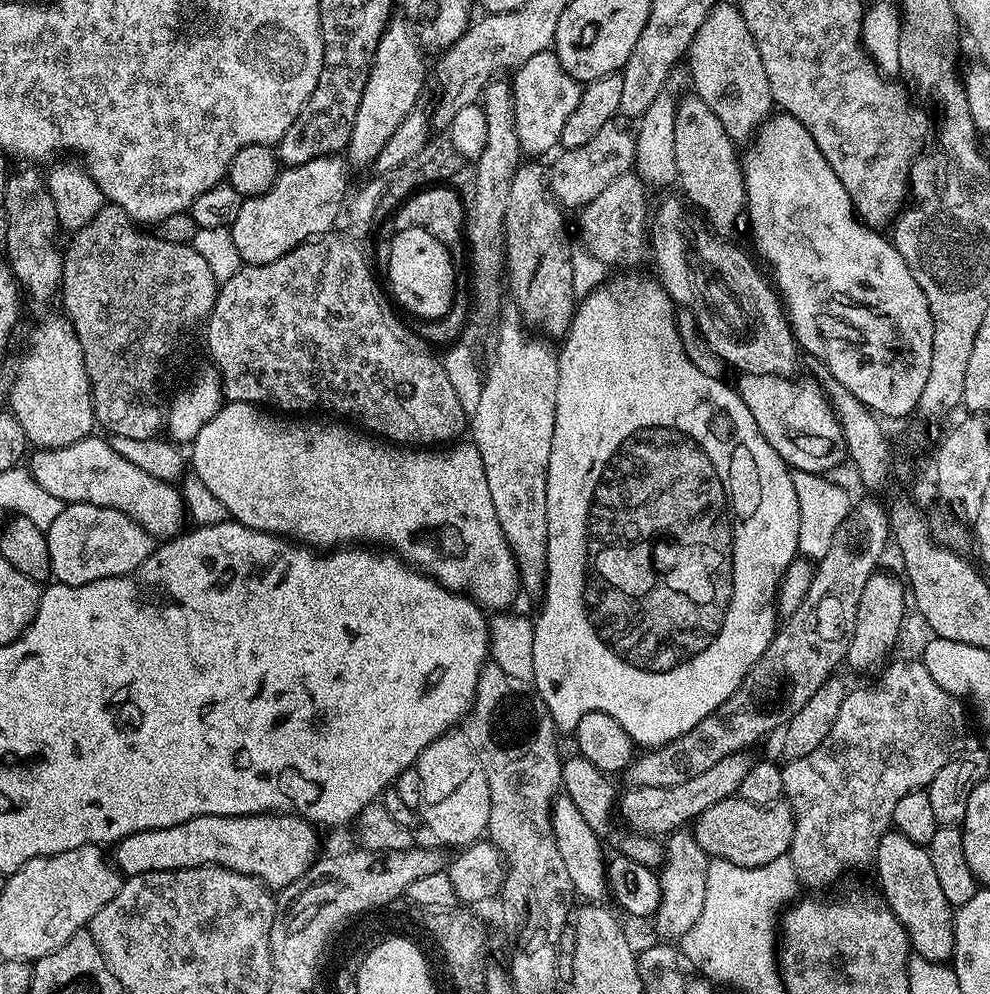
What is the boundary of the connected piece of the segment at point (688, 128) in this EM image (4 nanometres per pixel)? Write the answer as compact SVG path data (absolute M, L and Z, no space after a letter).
M689 94L685 100L681 99L676 106L674 114L674 162L676 163L676 179L678 188L688 195L687 203L704 211L708 219L707 227L717 235L729 235L735 230L736 223L741 223L746 212L748 199L746 198L746 186L744 185L744 170L741 157L736 156L737 145L726 134L726 126L718 122L718 114L702 102L702 98L695 94Z

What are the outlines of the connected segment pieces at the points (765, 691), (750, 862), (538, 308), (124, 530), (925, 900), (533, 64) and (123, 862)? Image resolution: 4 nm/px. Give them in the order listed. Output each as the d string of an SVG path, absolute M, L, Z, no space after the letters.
M876 500L851 505L848 517L834 530L830 550L815 565L812 581L794 614L777 627L770 646L746 674L738 690L718 710L686 734L674 738L661 748L637 755L627 769L628 784L642 786L678 786L710 770L722 758L748 750L767 732L791 721L792 716L814 697L818 688L833 677L839 664L848 658L850 638L854 638L854 618L858 618L858 598L866 590L872 573L877 571L880 555L890 544L888 510Z
M734 795L707 808L695 821L694 835L698 846L702 846L709 858L734 862L734 866L757 868L788 854L794 838L795 821L787 799L762 805L746 802Z
M540 162L521 163L520 169L514 174L514 182L510 182L510 202L506 202L506 280L508 276L517 306L548 338L560 338L567 333L578 307L572 265L574 248L568 241L568 228L564 225L563 214L560 204L549 191L549 173L545 165L540 165Z
M69 504L61 507L61 512L52 520L52 525L47 525L49 568L52 571L51 579L58 584L66 586L82 586L102 578L114 578L130 574L152 552L154 538L138 522L134 522L126 514L113 508L103 508L93 504Z
M889 830L882 842L878 842L875 868L876 880L880 883L878 891L898 922L902 922L911 951L939 964L951 961L954 950L954 908L946 894L942 894L942 886L938 883L934 865L930 863L927 847L910 842L906 834Z
M549 50L534 54L534 58L526 58L526 62L515 69L510 83L514 98L514 126L518 130L521 153L528 158L540 158L543 152L559 145L562 126L566 126L566 118L574 114L574 106L580 101L581 81L566 74L555 51Z
M265 814L262 816L199 816L169 828L151 828L130 834L116 841L114 864L125 877L137 876L143 872L161 872L179 868L201 868L214 864L217 868L229 868L238 874L250 874L261 880L266 887L279 890L290 886L311 864L318 859L316 852L317 829L301 816L295 814Z

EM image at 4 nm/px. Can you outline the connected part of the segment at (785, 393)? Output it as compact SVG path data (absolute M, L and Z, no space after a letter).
M745 376L739 377L738 391L746 402L746 410L754 414L754 422L758 422L758 430L778 450L780 457L788 463L788 467L800 474L828 474L846 460L843 430L823 390L811 378L796 380L783 376Z

